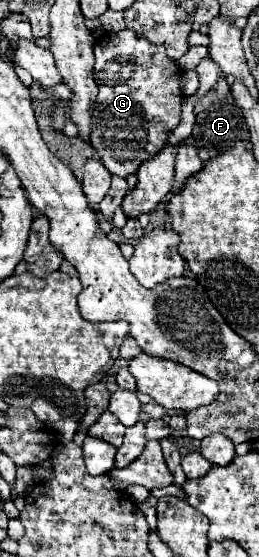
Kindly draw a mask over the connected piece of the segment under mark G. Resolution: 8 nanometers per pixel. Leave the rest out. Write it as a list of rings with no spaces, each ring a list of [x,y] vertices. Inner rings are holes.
[[[130,29],[104,33],[94,45],[94,55],[98,105],[94,105],[92,145],[112,175],[128,177],[136,173],[144,159],[150,159],[164,147],[166,131],[178,125],[184,99],[180,89],[182,71],[164,53],[164,47],[132,35]]]

